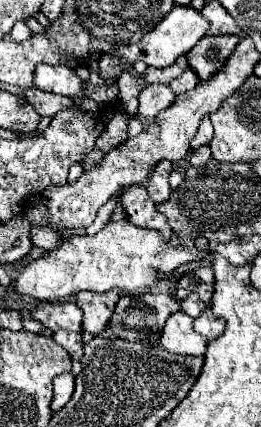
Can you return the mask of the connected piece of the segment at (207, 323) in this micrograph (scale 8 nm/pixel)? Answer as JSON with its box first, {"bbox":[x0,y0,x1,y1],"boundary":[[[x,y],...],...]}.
{"bbox":[195,309,223,341],"boundary":[[[207,309],[199,319],[195,319],[195,331],[203,335],[207,341],[213,341],[223,333],[223,321],[215,319],[211,315],[211,309]]]}

